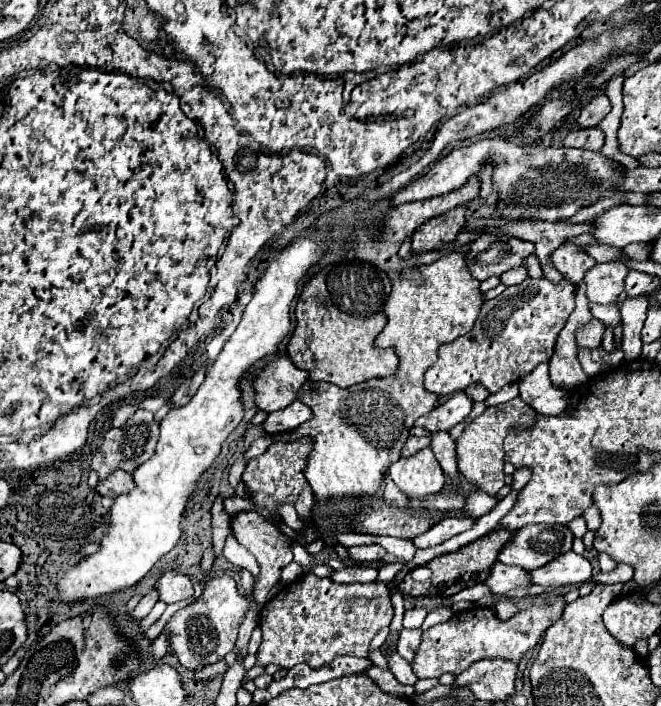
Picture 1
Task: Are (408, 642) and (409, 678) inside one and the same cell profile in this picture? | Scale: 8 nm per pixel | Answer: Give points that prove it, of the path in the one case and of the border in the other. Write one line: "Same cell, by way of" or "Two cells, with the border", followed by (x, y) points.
Two cells, with the border (399, 633), (397, 643), (398, 654), (400, 654), (402, 658), (405, 658), (408, 662), (410, 662)

